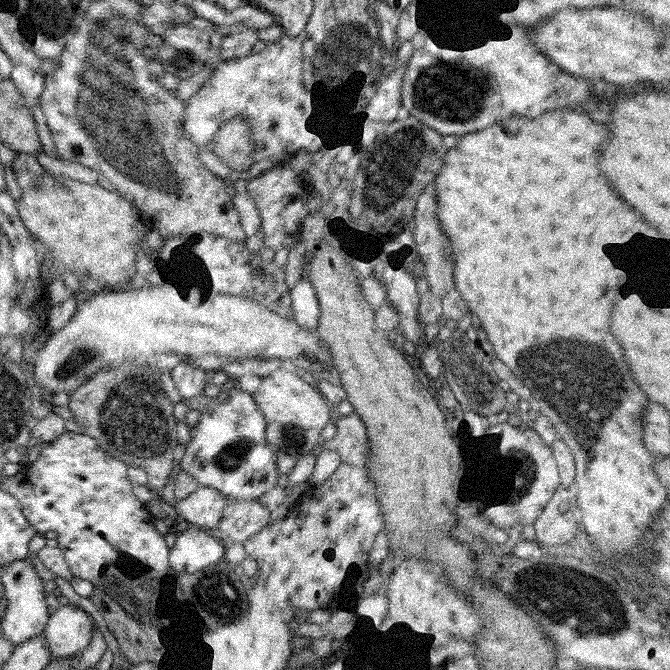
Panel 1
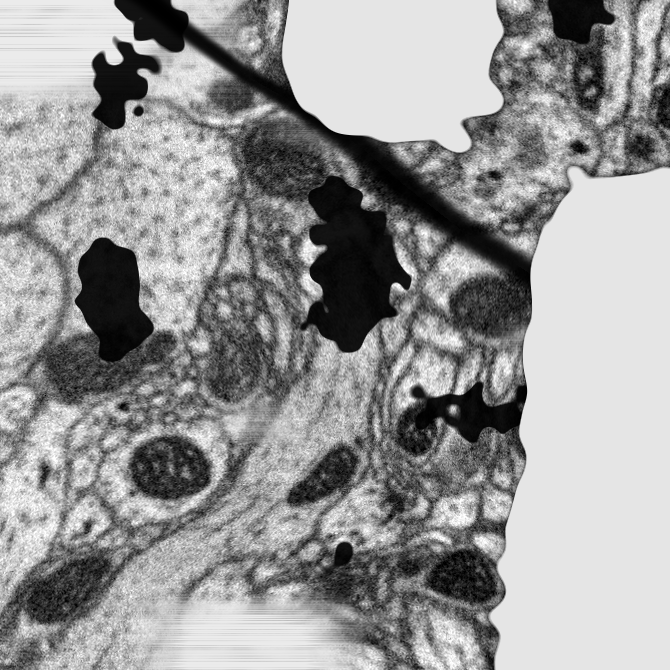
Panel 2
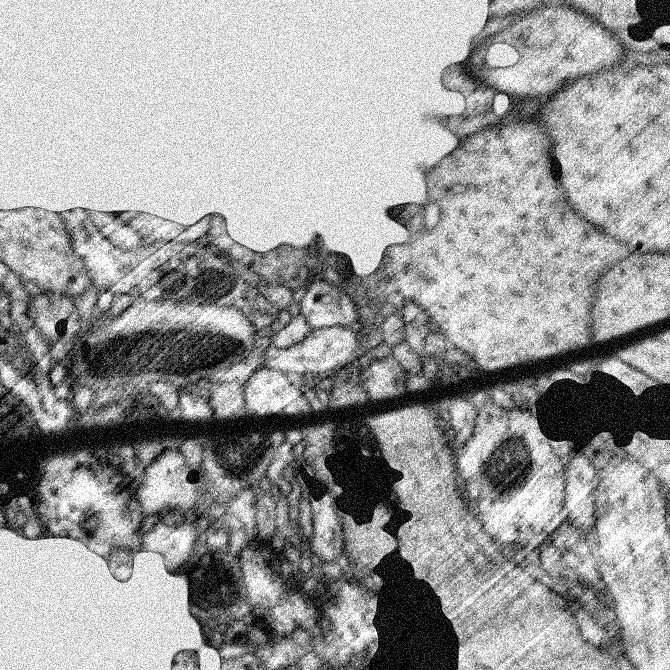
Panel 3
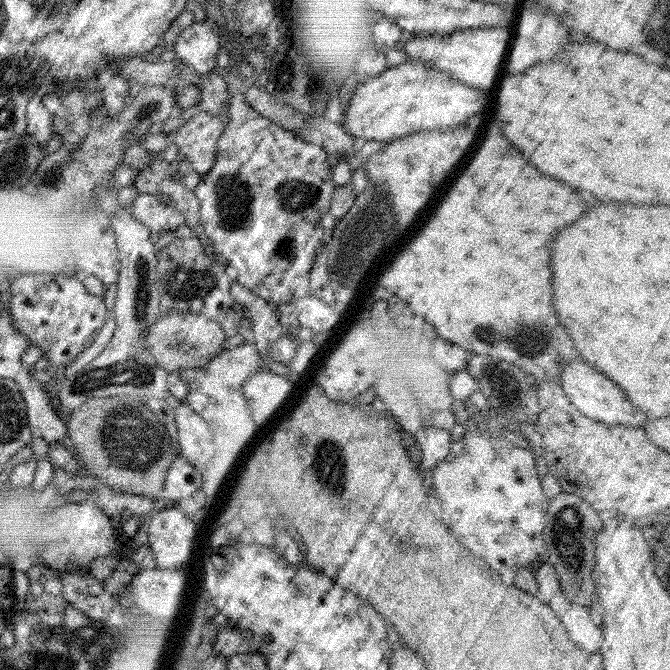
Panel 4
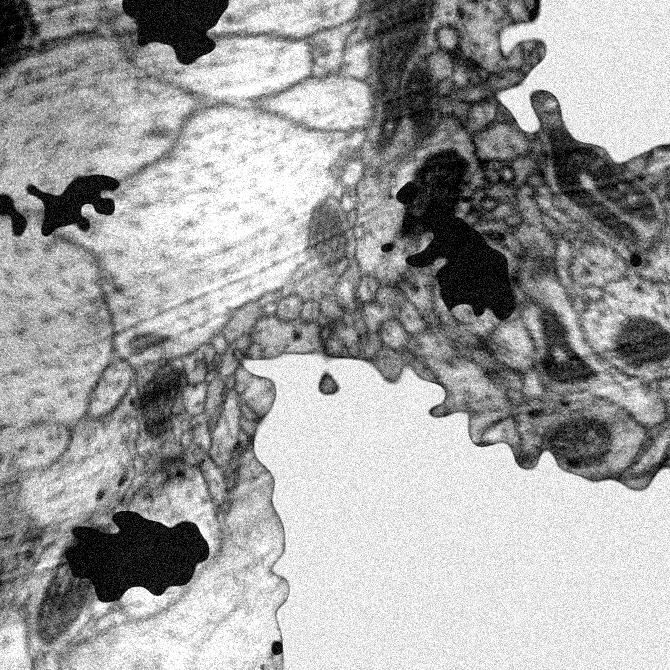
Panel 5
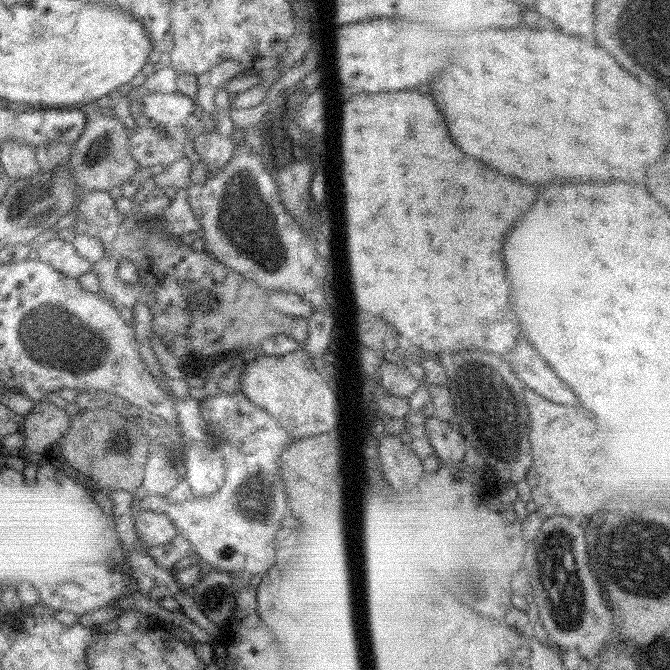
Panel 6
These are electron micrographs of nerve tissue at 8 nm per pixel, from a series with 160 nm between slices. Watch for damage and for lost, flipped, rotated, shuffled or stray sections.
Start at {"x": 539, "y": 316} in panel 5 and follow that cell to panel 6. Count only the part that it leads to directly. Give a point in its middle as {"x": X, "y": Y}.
{"x": 46, "y": 423}

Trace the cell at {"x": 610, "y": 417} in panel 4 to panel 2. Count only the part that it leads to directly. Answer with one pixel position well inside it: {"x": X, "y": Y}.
{"x": 10, "y": 410}

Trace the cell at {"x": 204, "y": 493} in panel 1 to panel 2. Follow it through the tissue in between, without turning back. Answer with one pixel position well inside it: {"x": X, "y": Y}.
{"x": 497, "y": 506}

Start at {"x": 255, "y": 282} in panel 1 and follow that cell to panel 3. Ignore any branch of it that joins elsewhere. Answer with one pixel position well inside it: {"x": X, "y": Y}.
{"x": 185, "y": 272}

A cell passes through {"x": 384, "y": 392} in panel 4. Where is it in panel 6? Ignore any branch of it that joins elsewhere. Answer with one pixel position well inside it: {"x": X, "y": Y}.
{"x": 403, "y": 467}

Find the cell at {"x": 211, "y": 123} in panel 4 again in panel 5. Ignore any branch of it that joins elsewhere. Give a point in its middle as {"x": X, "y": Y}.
{"x": 498, "y": 142}

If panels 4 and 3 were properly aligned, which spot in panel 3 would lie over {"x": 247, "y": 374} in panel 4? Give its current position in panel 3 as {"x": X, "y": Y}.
{"x": 247, "y": 367}

